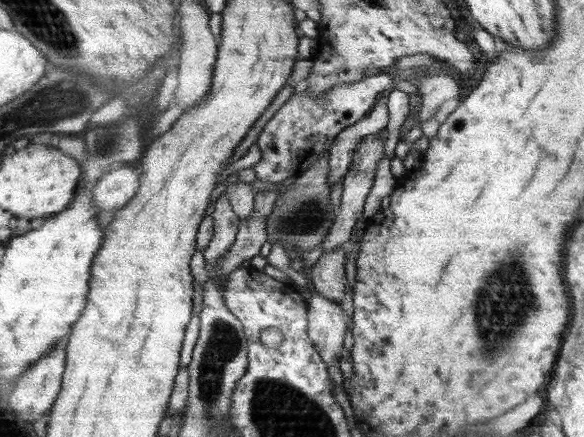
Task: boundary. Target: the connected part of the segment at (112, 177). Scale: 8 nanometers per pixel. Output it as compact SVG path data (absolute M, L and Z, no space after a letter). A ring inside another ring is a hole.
M130 165L111 170L95 184L94 203L105 212L116 213L130 203L141 184L140 174Z

